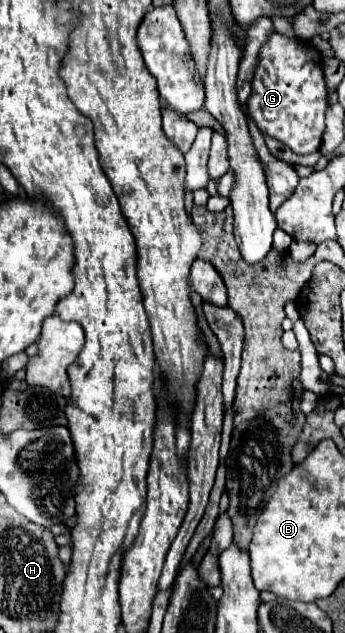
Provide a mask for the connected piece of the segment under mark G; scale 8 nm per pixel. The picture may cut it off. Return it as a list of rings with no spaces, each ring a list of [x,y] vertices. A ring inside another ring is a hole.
[[[274,32],[260,50],[260,62],[254,72],[252,96],[248,100],[248,112],[256,120],[258,128],[284,142],[296,154],[312,154],[320,150],[326,130],[324,114],[328,108],[328,90],[324,90],[322,58],[304,42],[290,40]]]

